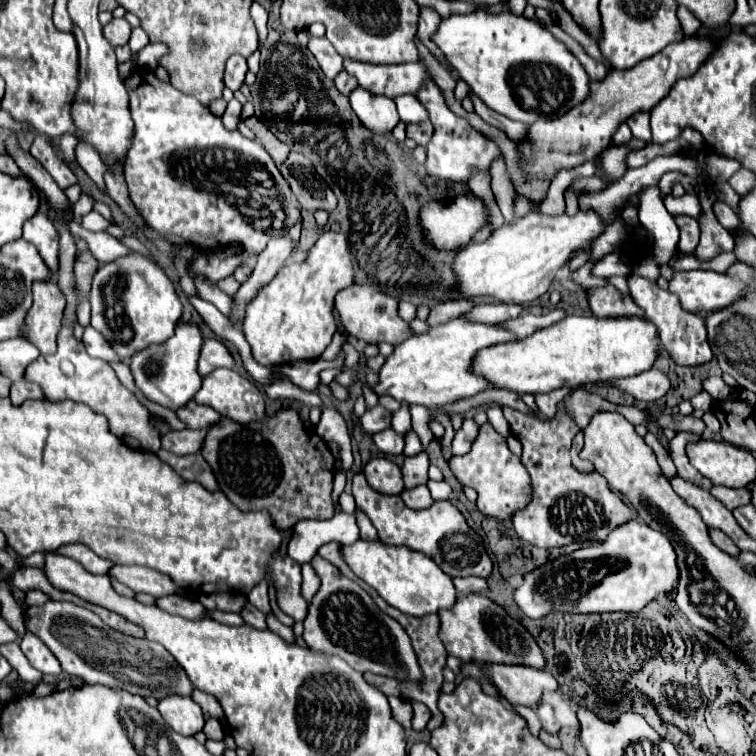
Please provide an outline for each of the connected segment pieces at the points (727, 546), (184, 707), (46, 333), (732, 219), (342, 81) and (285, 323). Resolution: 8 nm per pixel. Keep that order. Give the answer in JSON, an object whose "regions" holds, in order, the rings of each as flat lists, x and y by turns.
{"regions":[[[710,529,710,537,712,537,712,543,714,543,716,547,720,547,724,553,728,553,728,555,738,555,738,553,740,553,740,549,732,543,732,539,730,539,728,535,724,535,722,531]],[[166,695,158,701,160,715,180,735,194,735,204,727,202,709,184,695]],[[52,279,36,281,32,293,34,305,26,315,26,339,34,343,42,355,48,355,56,351,56,335,62,327,66,299,58,283]],[[716,201,716,203,714,203,714,213,716,213,716,219,720,221,720,225,722,225,724,229,728,229,728,231,736,231,736,229,738,229,738,225,740,225,738,215,736,215,726,203]],[[342,71,336,79,334,79,334,83,336,83,336,89,342,93,342,95,350,95,350,91,354,91,356,87,358,87,358,83,354,83,356,79,350,79,348,75,346,75,346,71]],[[324,231,310,247,304,263,284,265,248,303,242,331,252,347,254,359,260,365,318,359,338,329,332,311,334,295,348,285,354,285,348,241,342,233]]]}

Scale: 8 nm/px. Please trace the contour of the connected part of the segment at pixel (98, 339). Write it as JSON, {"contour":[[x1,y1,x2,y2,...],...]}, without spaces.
{"contour":[[86,327,82,341,84,341,84,345,86,345,88,355,98,357,98,359,104,359,106,363,116,363,116,361,120,361,120,357,112,351,110,343,108,343,98,331,94,331,92,327]]}

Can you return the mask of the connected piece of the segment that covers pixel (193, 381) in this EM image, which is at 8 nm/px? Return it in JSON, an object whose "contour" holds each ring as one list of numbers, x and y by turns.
{"contour":[[178,323,174,335,168,341,146,347,144,351,138,351,130,359,130,369,134,375,136,387,140,387,150,401,154,401,162,407,168,407,172,411,184,407,194,397,194,393,200,389,200,383,202,383,202,377,196,371,202,343,204,343,204,337,202,337,198,325]]}

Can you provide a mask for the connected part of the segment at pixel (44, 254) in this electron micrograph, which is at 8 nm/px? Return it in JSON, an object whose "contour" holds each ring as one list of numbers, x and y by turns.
{"contour":[[40,211,32,219,28,219,24,223,22,237,40,251,40,257,44,259,46,267,52,271,52,279,56,279,58,277,58,231,50,215,44,215,44,211]]}

